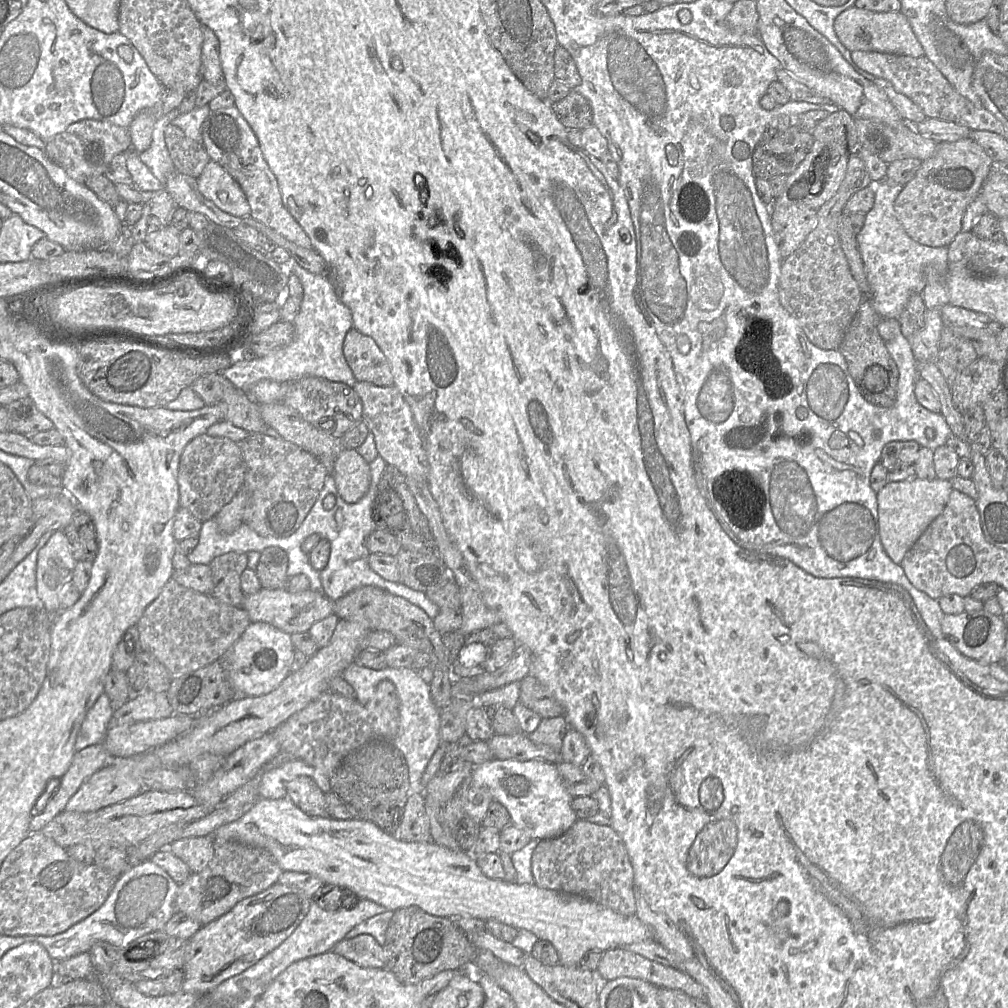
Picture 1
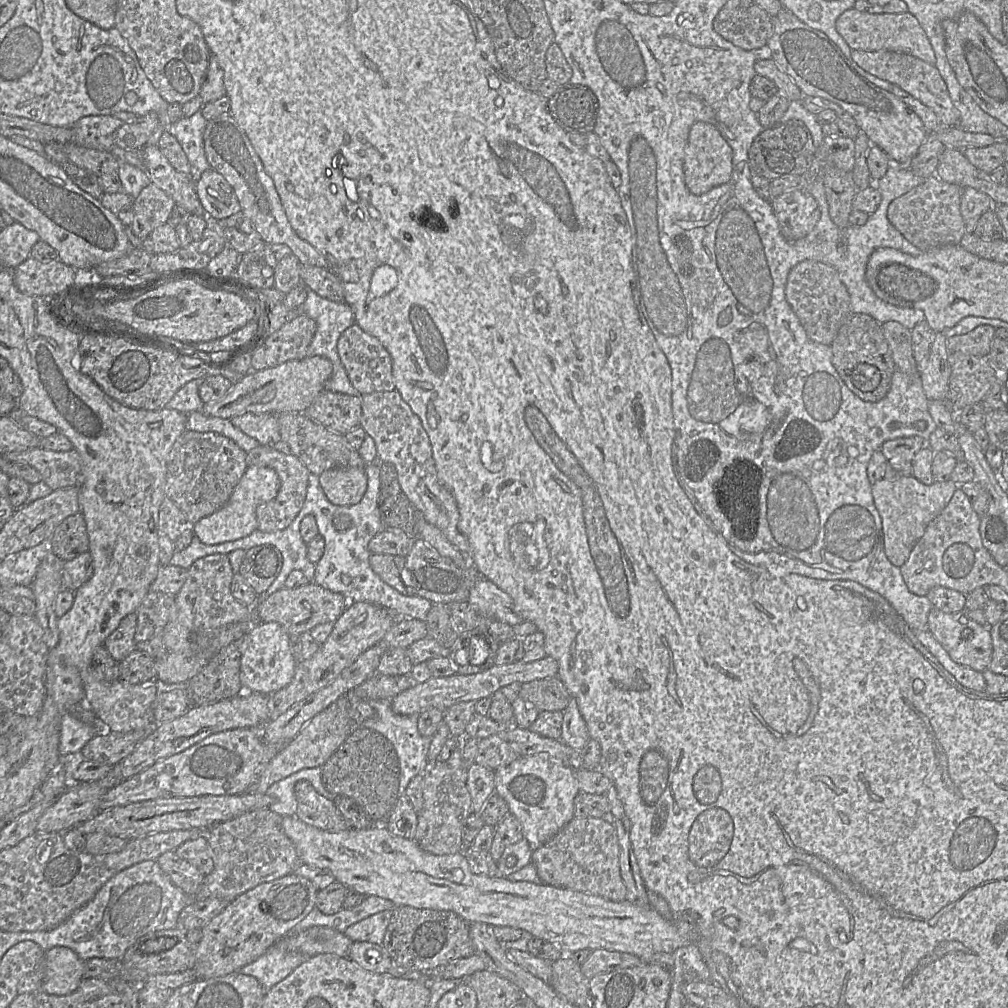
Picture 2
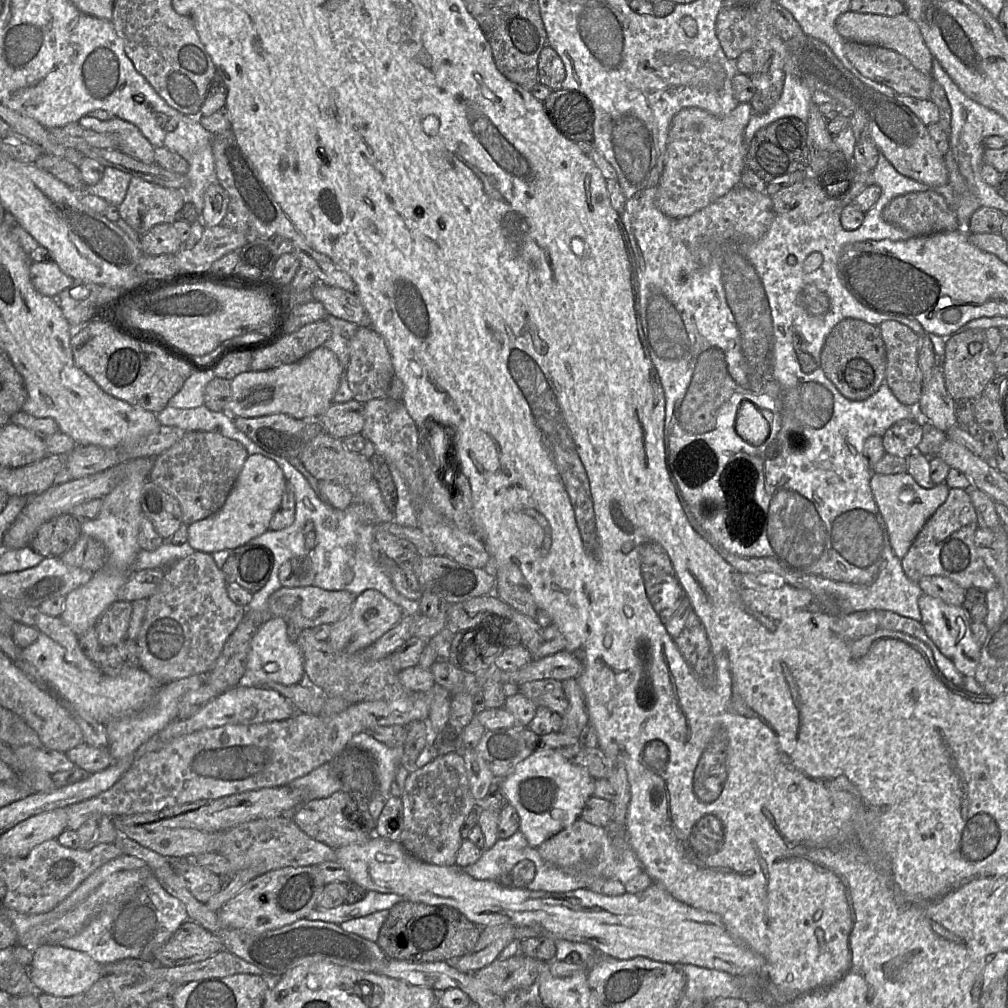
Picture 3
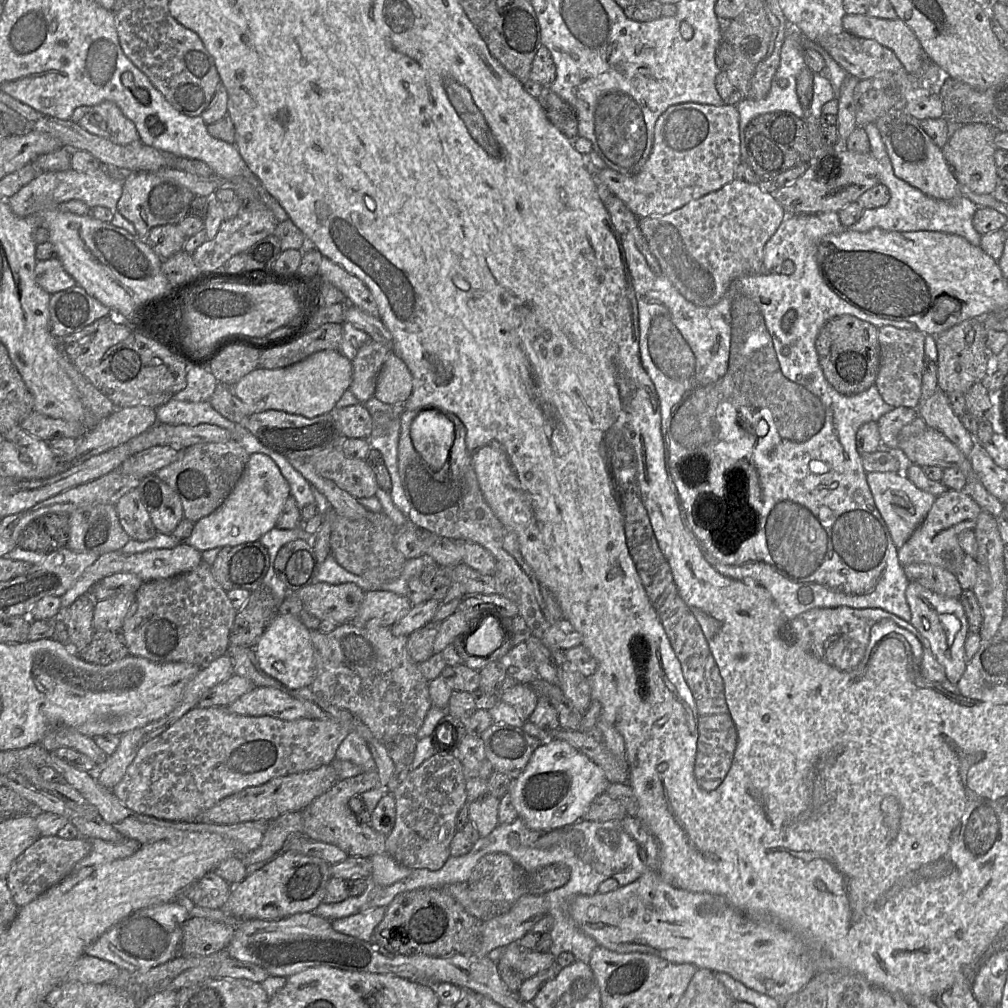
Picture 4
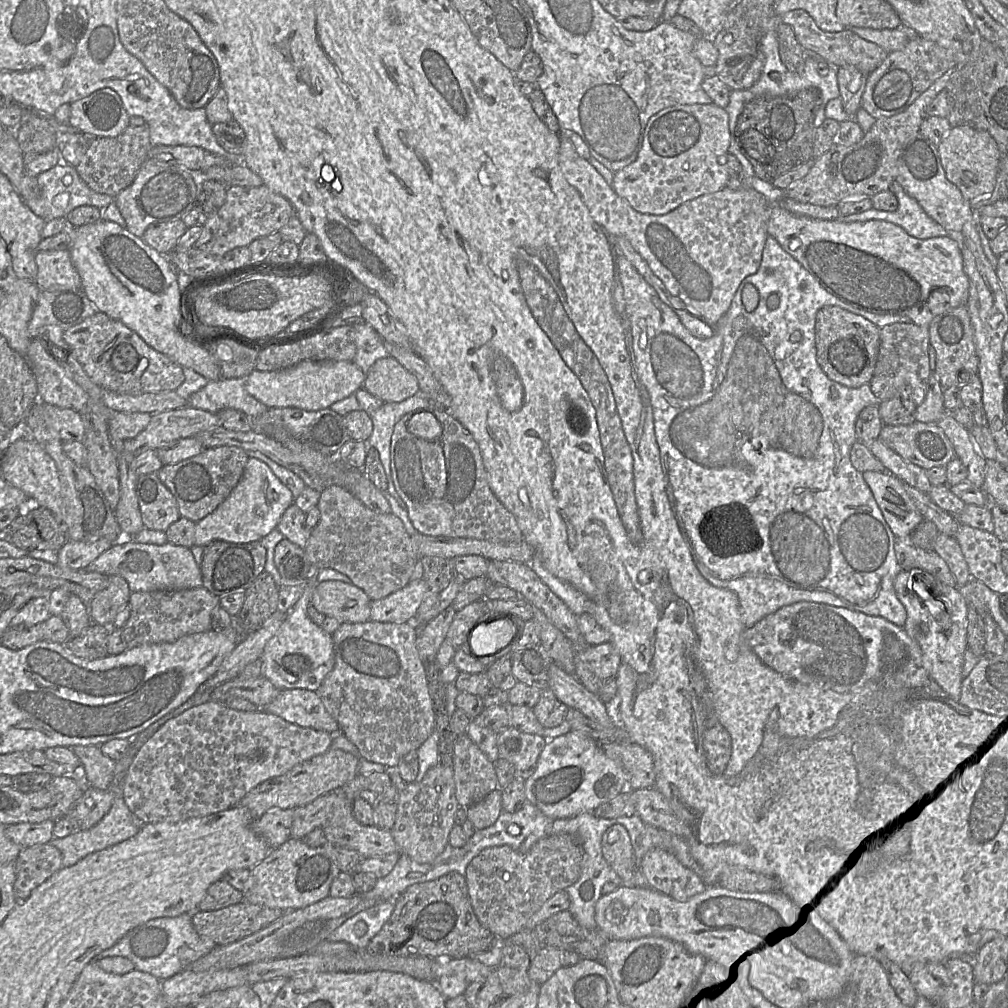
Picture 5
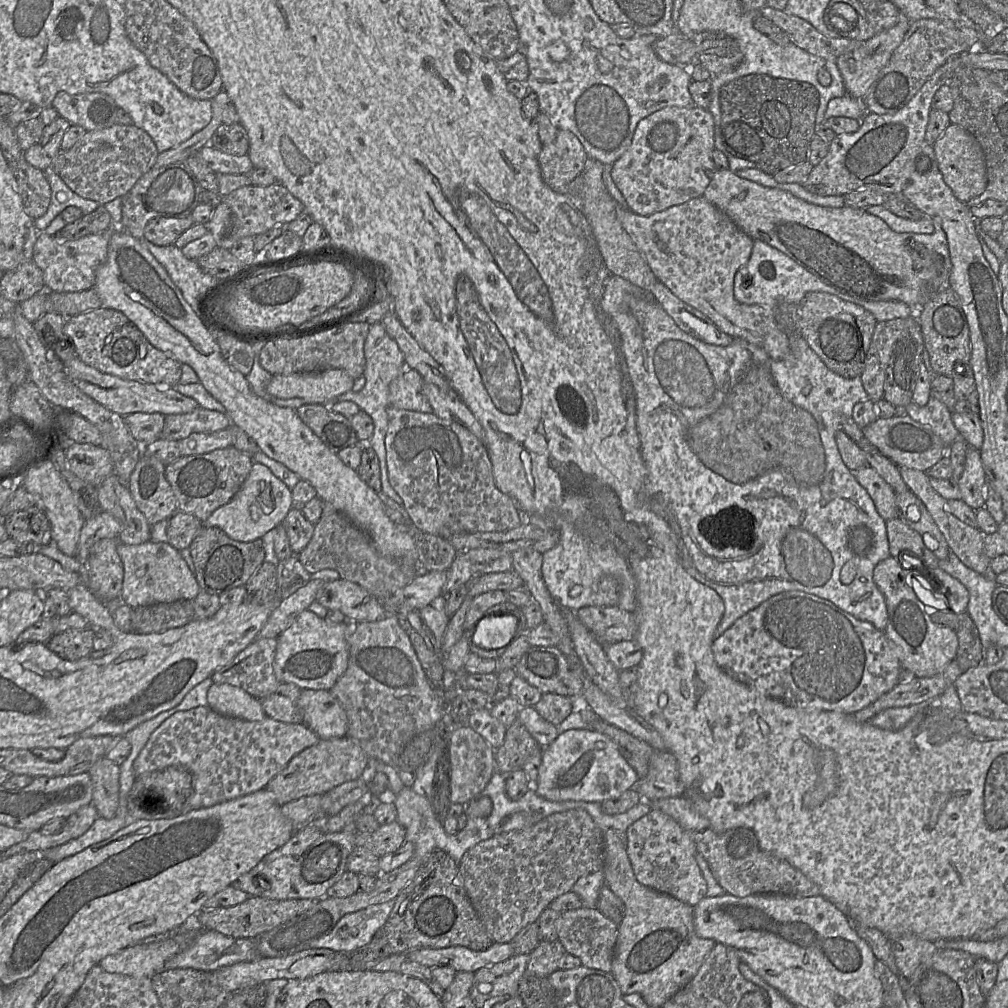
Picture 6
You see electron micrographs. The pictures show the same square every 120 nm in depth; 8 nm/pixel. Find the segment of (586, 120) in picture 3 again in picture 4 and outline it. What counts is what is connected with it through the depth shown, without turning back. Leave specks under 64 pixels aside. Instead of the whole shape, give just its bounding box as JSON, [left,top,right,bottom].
[537,87,578,140]

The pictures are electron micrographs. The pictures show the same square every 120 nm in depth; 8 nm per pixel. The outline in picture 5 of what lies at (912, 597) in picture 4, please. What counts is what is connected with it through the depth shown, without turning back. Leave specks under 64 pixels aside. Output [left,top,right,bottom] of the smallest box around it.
[894,568,967,701]

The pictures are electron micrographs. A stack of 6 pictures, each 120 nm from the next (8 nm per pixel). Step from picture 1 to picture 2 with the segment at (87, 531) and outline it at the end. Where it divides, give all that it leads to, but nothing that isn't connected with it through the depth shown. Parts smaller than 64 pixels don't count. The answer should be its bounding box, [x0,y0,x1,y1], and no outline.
[49,512,89,561]

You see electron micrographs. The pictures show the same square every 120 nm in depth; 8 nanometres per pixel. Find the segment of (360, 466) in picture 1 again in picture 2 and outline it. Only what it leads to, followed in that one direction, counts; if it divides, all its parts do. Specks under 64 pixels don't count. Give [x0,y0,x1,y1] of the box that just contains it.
[319,468,367,506]

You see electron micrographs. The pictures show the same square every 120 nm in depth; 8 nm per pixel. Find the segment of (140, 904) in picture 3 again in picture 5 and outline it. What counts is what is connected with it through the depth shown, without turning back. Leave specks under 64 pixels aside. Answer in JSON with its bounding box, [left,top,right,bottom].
[95,913,215,981]

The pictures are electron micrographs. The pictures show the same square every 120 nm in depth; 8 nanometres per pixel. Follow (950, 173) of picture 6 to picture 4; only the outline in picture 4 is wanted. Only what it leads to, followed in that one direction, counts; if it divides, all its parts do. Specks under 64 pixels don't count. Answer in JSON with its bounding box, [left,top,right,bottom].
[941,124,999,194]

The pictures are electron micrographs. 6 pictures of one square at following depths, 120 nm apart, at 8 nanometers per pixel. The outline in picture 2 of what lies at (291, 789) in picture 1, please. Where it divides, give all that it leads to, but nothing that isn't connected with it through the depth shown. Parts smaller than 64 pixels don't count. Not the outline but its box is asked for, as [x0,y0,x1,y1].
[294,781,351,833]

